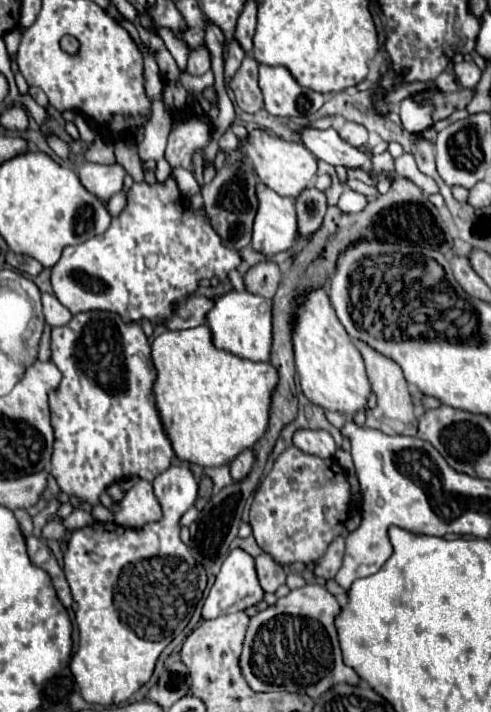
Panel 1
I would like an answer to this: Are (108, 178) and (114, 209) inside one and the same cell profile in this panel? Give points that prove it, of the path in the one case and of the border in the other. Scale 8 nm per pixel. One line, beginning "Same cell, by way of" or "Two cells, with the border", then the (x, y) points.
Two cells, with the border (106, 204), (108, 203), (108, 200), (110, 200), (110, 198), (114, 196), (114, 194), (117, 194), (118, 192), (121, 192), (125, 189)

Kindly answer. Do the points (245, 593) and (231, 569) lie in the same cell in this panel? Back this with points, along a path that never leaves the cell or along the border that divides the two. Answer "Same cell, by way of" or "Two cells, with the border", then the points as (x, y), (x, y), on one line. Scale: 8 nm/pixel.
Same cell, by way of (236, 583)

